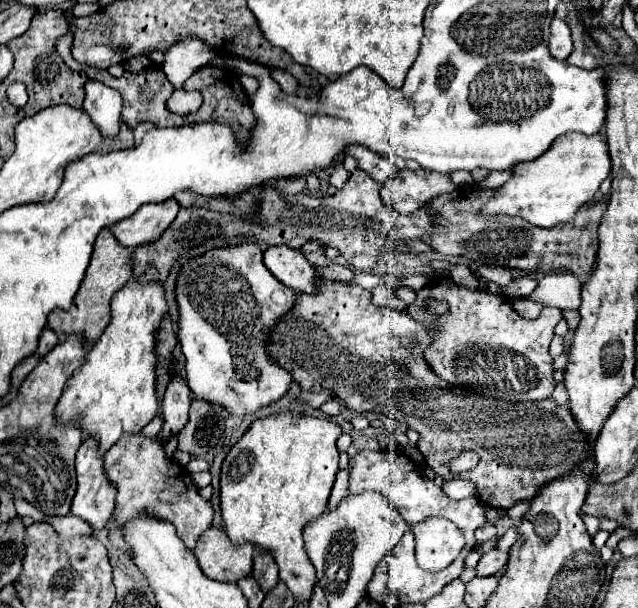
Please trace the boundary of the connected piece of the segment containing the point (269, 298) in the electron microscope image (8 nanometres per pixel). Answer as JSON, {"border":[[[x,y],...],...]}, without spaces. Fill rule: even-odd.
{"border":[[[254,243],[214,249],[198,259],[186,263],[176,285],[176,299],[180,305],[178,339],[186,357],[186,379],[190,391],[204,401],[222,405],[232,415],[254,413],[262,405],[278,401],[290,387],[292,375],[266,355],[266,339],[274,331],[274,323],[294,309],[296,293],[282,285],[262,263],[262,251]]]}

